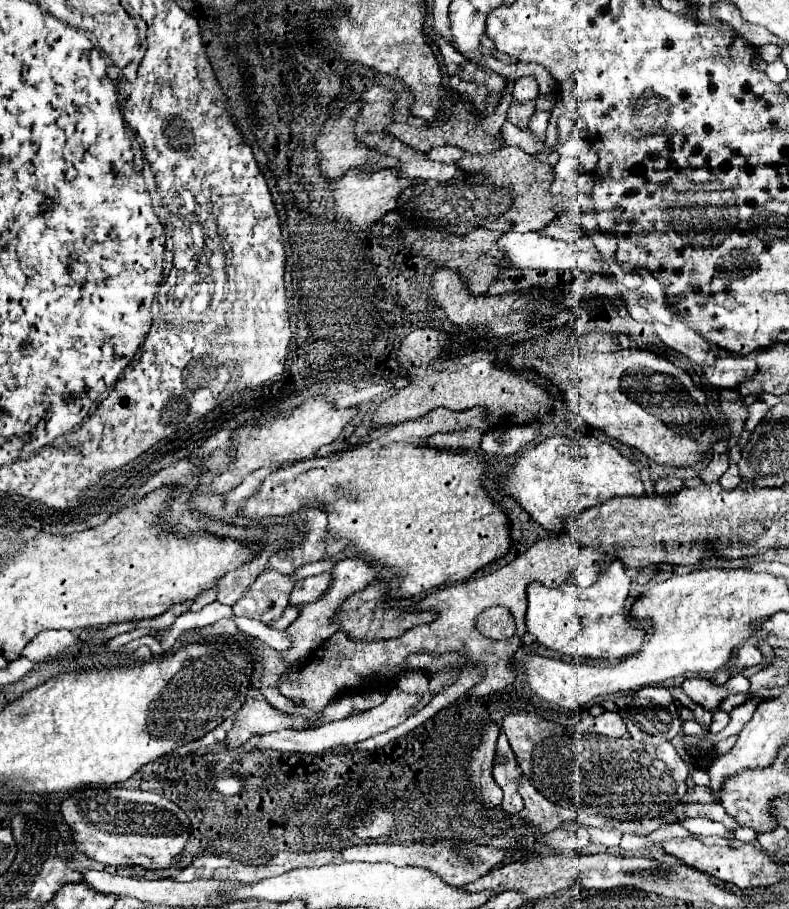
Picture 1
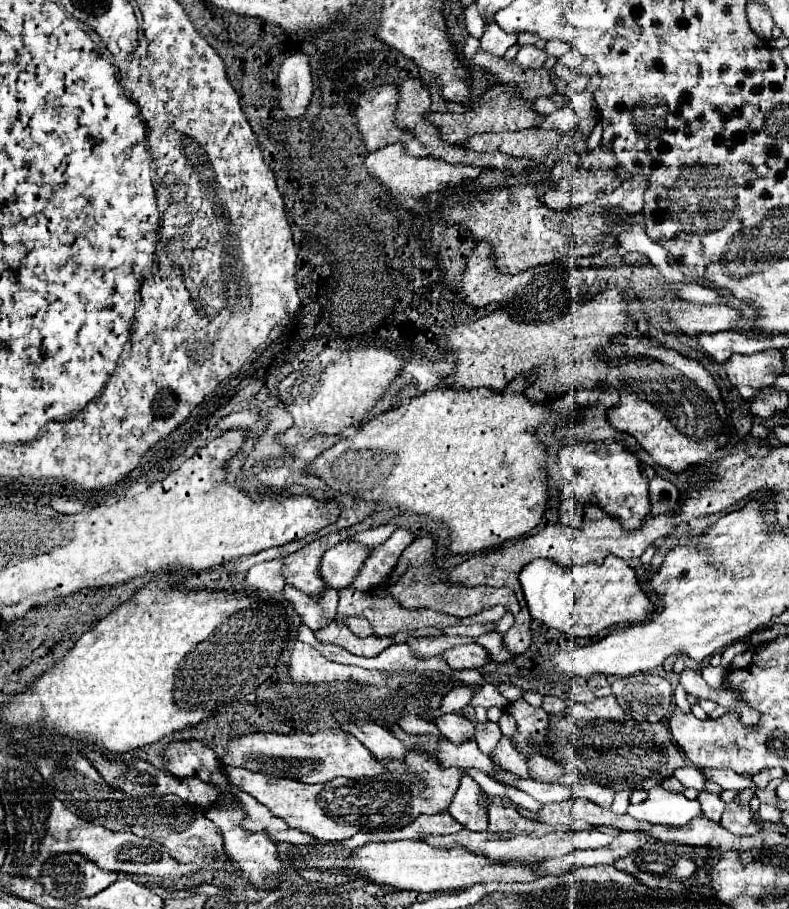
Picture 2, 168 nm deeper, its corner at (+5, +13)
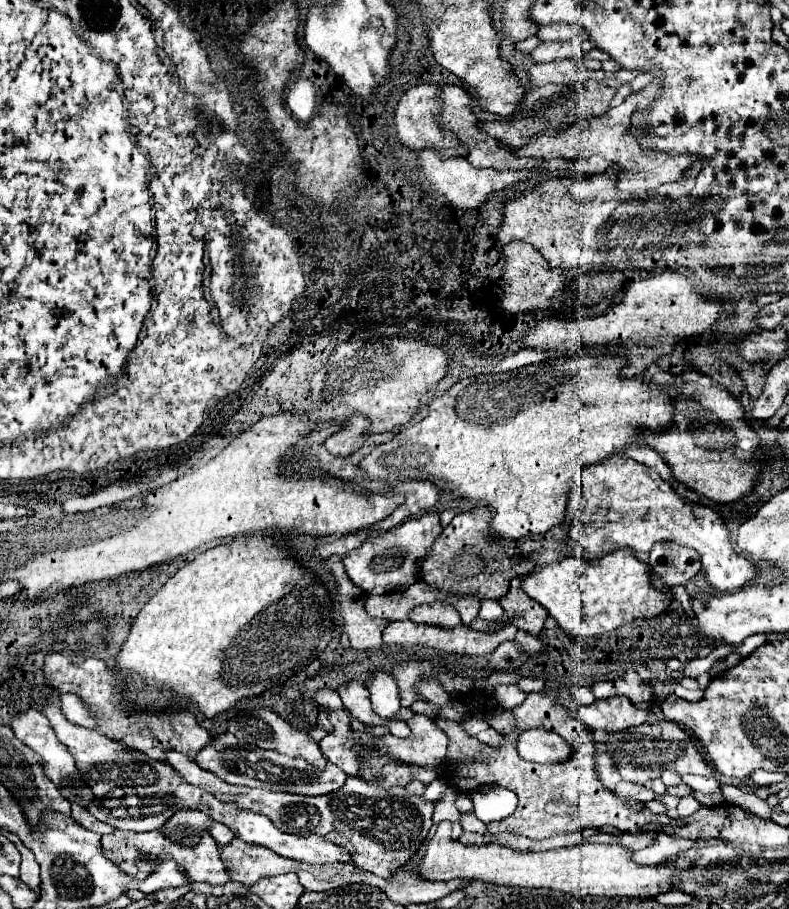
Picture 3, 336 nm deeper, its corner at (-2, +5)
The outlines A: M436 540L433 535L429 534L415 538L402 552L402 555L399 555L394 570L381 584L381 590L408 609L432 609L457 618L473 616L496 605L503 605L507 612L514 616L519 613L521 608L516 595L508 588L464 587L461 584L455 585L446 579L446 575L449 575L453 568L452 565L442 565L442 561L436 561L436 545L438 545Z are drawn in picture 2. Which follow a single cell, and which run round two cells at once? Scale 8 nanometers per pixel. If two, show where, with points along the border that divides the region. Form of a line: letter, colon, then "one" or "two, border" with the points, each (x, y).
A: one

